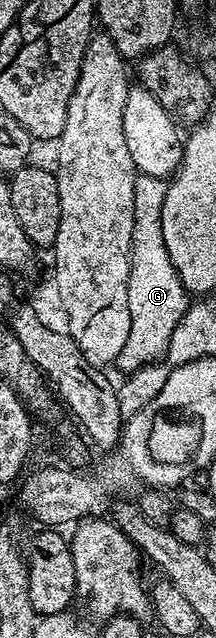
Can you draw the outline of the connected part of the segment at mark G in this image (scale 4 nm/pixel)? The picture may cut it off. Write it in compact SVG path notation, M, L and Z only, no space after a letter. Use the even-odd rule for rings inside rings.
M137 174L134 181L134 233L132 234L132 260L130 261L130 281L128 282L128 304L130 305L130 335L123 346L121 355L117 357L115 366L121 367L124 373L135 373L148 366L149 363L155 363L163 360L168 354L168 346L170 345L170 337L174 333L174 329L182 321L182 317L188 312L190 306L190 296L188 290L182 285L182 281L178 277L178 273L174 269L174 265L170 261L170 253L166 249L166 245L162 241L162 205L166 201L166 193L168 192L168 183L158 177L150 177L149 175Z

